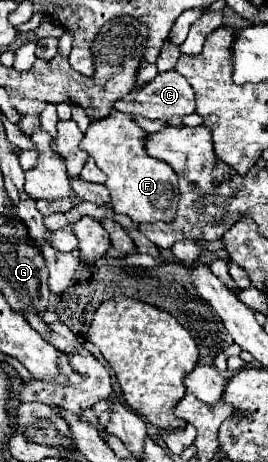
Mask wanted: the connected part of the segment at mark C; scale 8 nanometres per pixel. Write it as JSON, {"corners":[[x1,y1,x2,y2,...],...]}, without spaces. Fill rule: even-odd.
{"corners":[[168,70,160,72,148,84,134,88,126,98,118,100,114,108,152,120,184,116,194,112,194,90,176,70]]}

